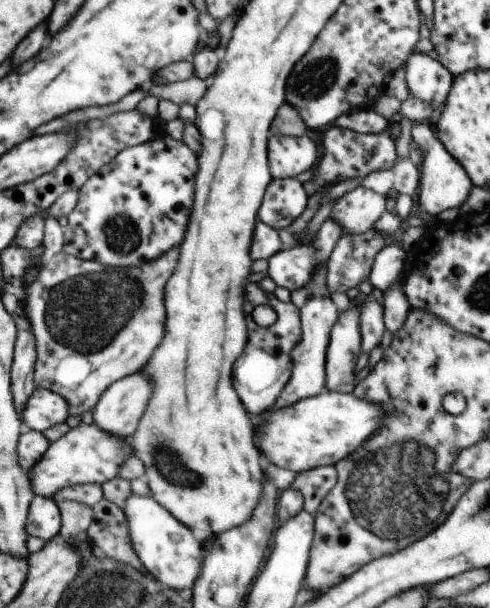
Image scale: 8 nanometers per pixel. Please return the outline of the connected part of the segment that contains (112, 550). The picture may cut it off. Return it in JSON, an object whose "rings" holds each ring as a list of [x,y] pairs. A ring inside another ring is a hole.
{"rings":[[[105,498],[93,509],[95,509],[95,521],[88,531],[88,538],[98,550],[117,561],[135,566],[135,569],[147,575],[151,574],[133,545],[131,523],[121,506]]]}

